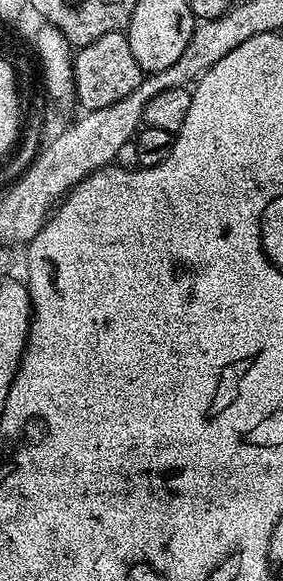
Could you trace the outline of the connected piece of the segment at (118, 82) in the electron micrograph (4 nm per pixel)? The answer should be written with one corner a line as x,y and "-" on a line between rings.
120,31
101,35
93,43
82,46
74,54
75,66
75,101
83,104
84,110
109,107
125,95
137,91
137,87
145,76
143,68
133,59
133,50
129,47
129,39
126,32

